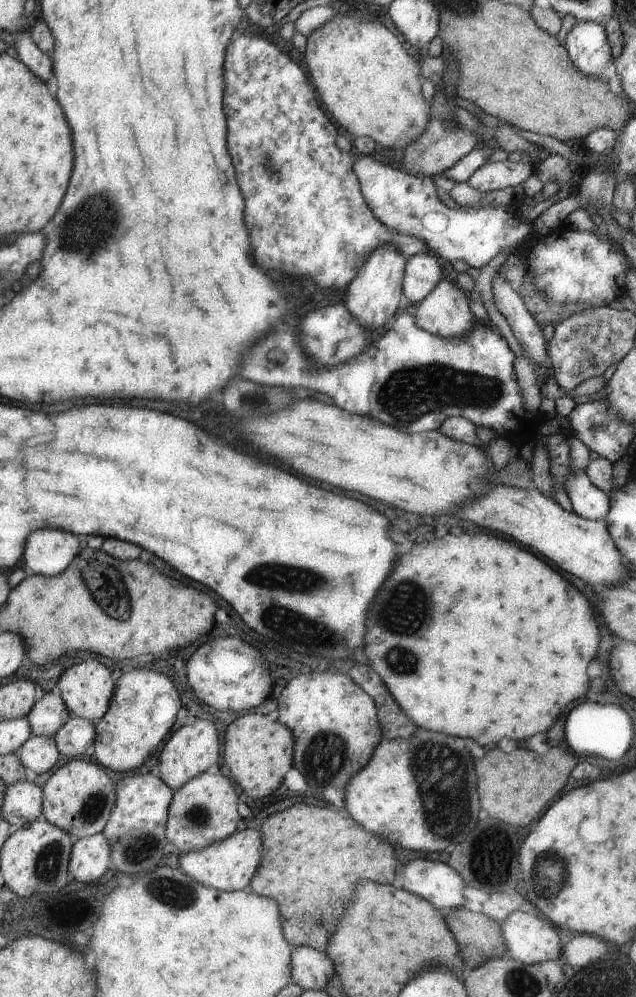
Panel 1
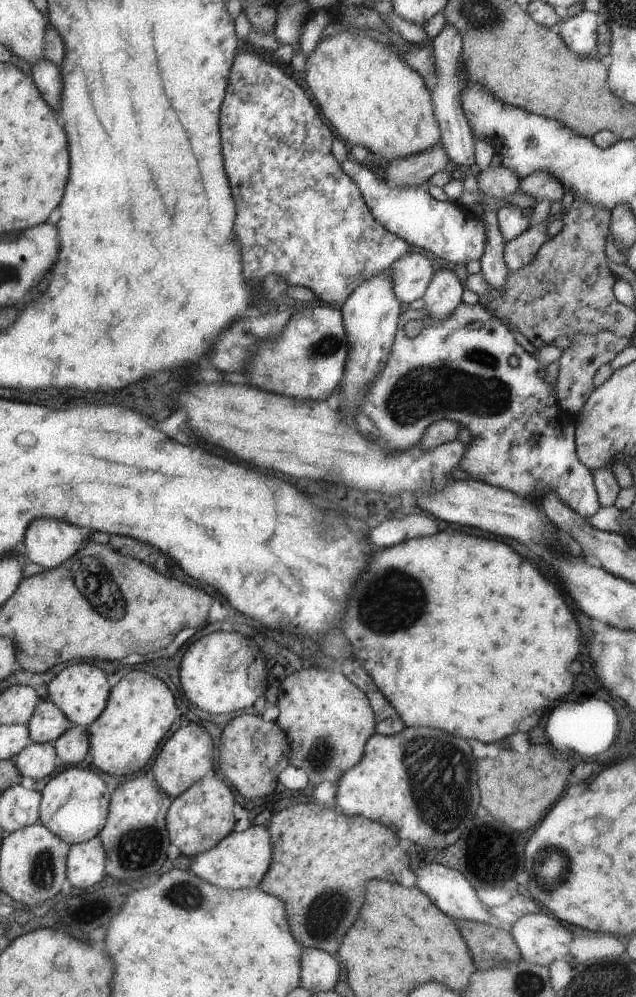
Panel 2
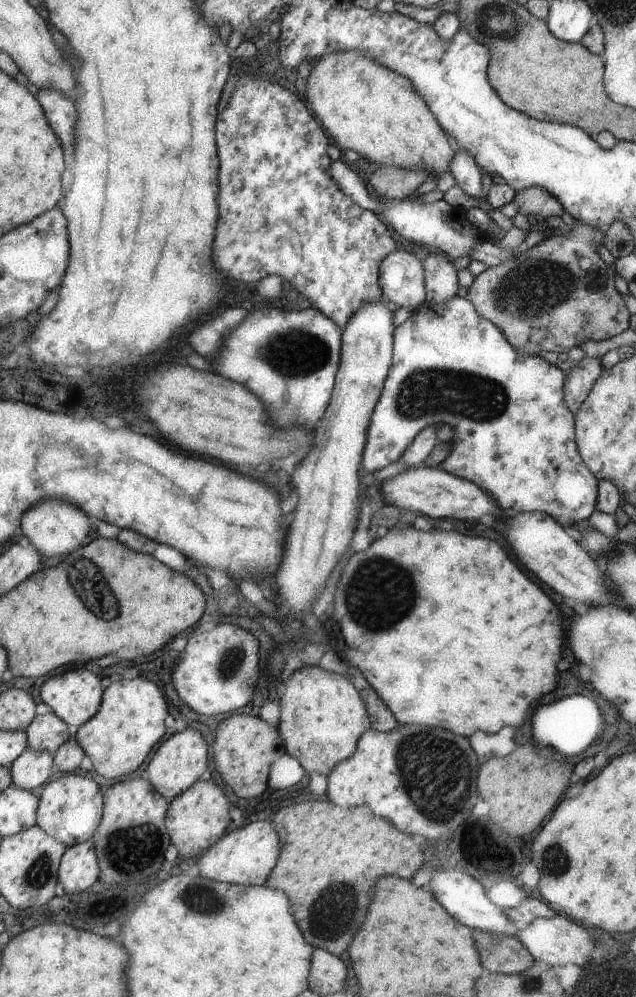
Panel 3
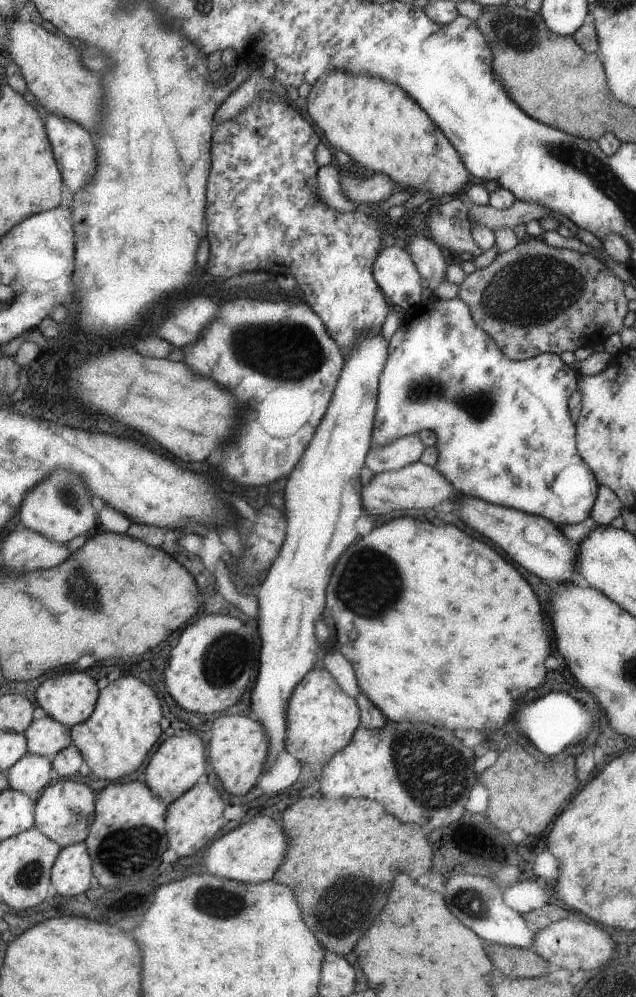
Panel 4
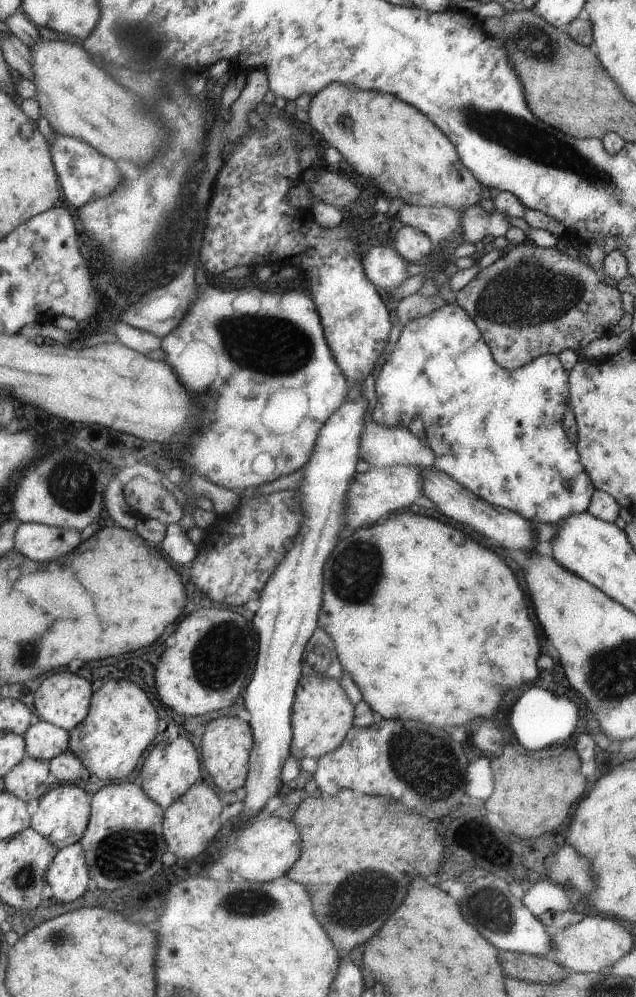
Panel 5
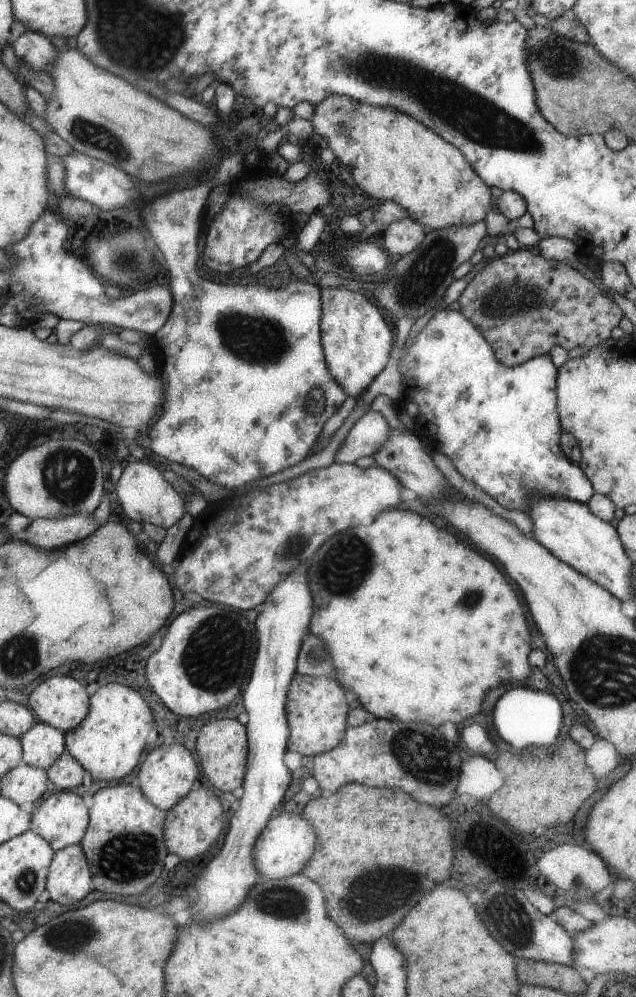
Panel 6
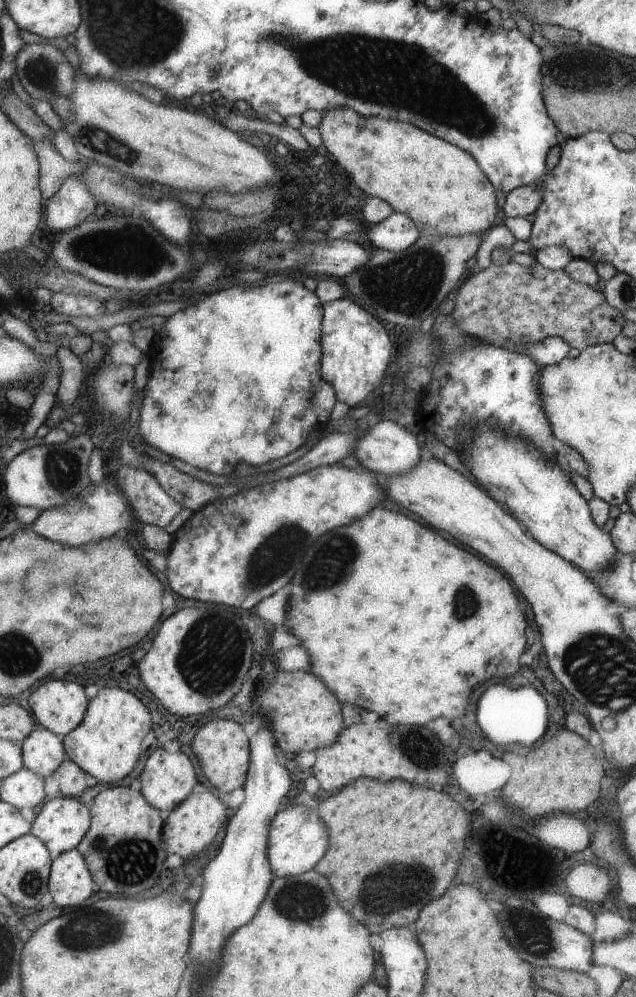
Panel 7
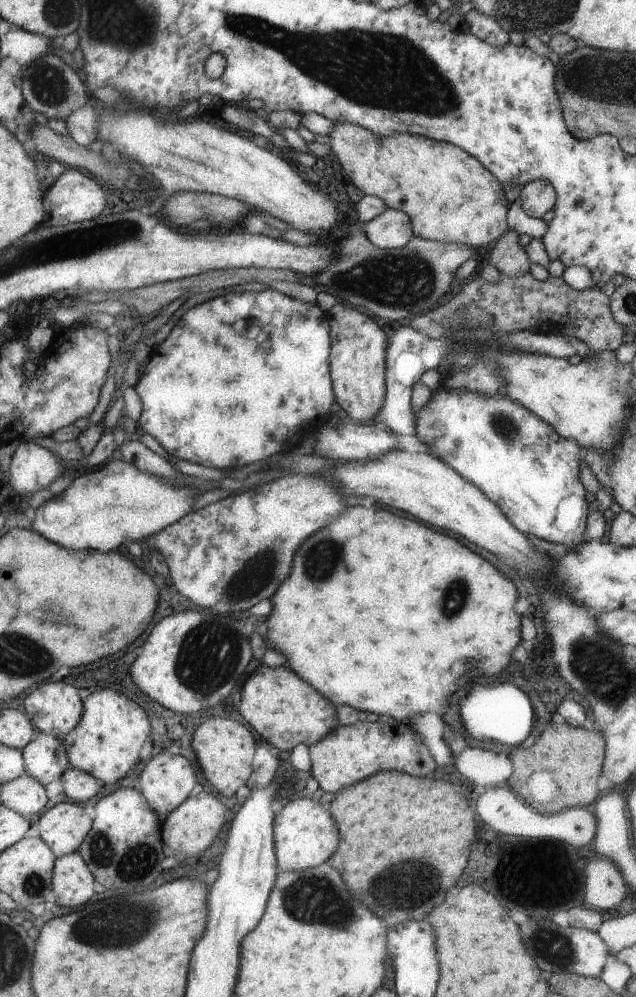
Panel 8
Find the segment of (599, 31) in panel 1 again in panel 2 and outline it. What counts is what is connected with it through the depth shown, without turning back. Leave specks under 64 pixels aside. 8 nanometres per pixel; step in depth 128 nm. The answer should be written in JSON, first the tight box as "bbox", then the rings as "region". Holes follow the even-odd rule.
{"bbox":[558,9,596,56],"region":[[[582,9],[572,16],[558,20],[559,34],[571,52],[578,55],[596,56],[596,13]]]}

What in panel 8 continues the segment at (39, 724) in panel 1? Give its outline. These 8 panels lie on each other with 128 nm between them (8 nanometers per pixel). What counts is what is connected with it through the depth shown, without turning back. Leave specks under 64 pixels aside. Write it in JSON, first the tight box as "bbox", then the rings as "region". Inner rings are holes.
{"bbox":[23,733,72,786],"region":[[[43,733],[23,750],[27,773],[45,786],[60,780],[72,766],[62,740]]]}

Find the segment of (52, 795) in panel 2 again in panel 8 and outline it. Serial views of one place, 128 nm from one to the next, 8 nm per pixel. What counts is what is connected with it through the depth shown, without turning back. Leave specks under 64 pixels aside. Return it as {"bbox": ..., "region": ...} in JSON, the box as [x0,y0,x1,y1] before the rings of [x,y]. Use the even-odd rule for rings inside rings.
{"bbox":[38,801,96,857],"region":[[[78,801],[58,803],[39,818],[38,836],[62,857],[80,850],[95,819],[96,808],[87,808]]]}

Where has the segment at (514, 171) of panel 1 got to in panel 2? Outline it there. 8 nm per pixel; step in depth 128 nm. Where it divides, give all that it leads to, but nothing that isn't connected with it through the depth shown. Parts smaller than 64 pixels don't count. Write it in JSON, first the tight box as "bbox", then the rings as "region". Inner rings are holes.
{"bbox":[476,165,519,199],"region":[[[503,165],[489,167],[479,172],[476,178],[478,192],[494,199],[503,199],[509,193],[515,192],[519,186],[519,179]]]}

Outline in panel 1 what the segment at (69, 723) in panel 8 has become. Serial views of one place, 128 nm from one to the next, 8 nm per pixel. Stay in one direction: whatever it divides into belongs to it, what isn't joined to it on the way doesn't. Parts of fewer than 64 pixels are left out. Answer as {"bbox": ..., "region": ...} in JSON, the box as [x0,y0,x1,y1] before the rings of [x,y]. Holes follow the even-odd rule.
{"bbox":[56,659,116,722],"region":[[[95,659],[72,665],[64,671],[56,686],[60,688],[71,714],[93,722],[100,721],[107,714],[116,689],[111,672],[112,668]]]}

